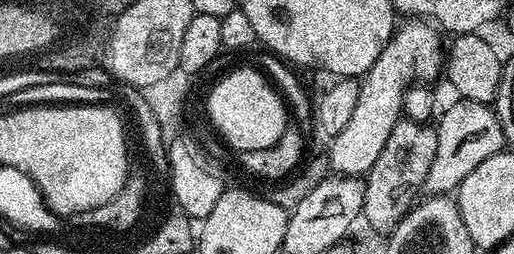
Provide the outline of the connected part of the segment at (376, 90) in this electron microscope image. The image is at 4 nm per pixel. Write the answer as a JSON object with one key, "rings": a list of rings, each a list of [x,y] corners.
{"rings":[[[409,17],[407,20],[401,21],[393,30],[392,39],[386,44],[386,48],[382,48],[382,56],[378,56],[378,60],[374,60],[368,73],[363,75],[358,92],[358,104],[354,104],[354,112],[350,116],[346,128],[342,128],[342,132],[338,132],[338,136],[334,136],[332,145],[327,147],[328,162],[336,169],[333,171],[337,175],[367,175],[374,160],[378,160],[379,154],[382,153],[382,148],[386,148],[386,140],[390,140],[390,132],[394,132],[396,123],[401,121],[404,113],[405,89],[412,86],[413,83],[432,84],[436,77],[441,77],[442,71],[445,69],[446,50],[443,45],[440,47],[440,37],[442,37],[441,31],[433,23],[422,18]]]}

